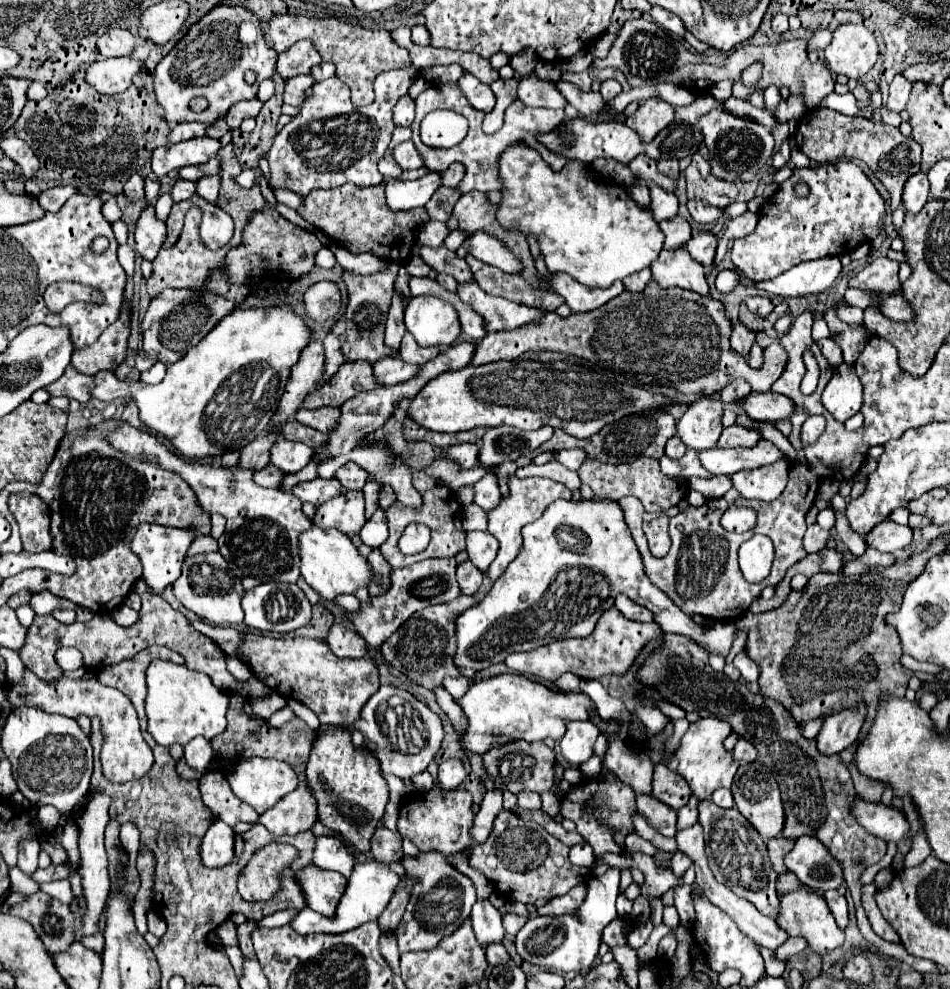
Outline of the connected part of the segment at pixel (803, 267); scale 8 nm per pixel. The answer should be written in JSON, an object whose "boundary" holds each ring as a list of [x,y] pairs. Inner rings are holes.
{"boundary":[[[823,257],[817,261],[801,263],[773,279],[759,281],[755,283],[755,287],[781,297],[801,297],[809,293],[827,291],[839,277],[839,271],[841,271],[839,257]]]}

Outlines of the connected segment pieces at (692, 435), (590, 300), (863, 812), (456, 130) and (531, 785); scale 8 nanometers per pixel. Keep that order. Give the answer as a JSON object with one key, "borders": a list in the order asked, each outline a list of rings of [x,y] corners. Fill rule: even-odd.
{"borders":[[[[699,395],[699,399],[693,405],[689,405],[689,409],[679,419],[677,433],[689,449],[713,449],[723,431],[721,417],[723,403],[713,401],[707,395]]],[[[553,273],[549,277],[539,275],[539,277],[545,283],[545,287],[539,287],[539,289],[547,289],[547,291],[561,295],[573,313],[587,313],[587,311],[599,309],[605,303],[609,303],[613,297],[625,291],[621,281],[615,281],[609,289],[591,289],[565,273]]],[[[857,799],[851,807],[851,813],[857,819],[857,823],[865,827],[865,831],[885,839],[887,843],[889,841],[897,843],[905,839],[911,831],[905,815],[895,807],[885,807],[883,803],[871,805],[871,803],[865,803],[863,799]]],[[[431,111],[421,121],[421,141],[427,147],[453,147],[465,133],[469,123],[455,111]]],[[[511,741],[503,745],[501,749],[491,749],[483,755],[485,769],[491,777],[501,777],[503,783],[511,793],[519,793],[523,789],[541,793],[549,791],[555,783],[555,773],[553,767],[557,763],[553,749],[549,749],[543,741],[541,743],[527,743],[527,741]]]]}

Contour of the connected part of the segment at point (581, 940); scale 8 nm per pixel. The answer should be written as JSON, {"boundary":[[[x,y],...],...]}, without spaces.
{"boundary":[[[611,867],[603,877],[593,877],[587,881],[587,895],[581,909],[577,909],[575,915],[565,917],[533,917],[529,919],[523,929],[517,933],[515,947],[523,961],[545,967],[555,973],[581,973],[587,971],[597,953],[601,943],[601,933],[609,921],[617,917],[615,899],[619,889],[619,869]]]}

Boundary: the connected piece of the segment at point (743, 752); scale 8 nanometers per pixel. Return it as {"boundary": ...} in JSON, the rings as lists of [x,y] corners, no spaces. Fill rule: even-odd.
{"boundary":[[[739,739],[737,745],[735,745],[735,749],[733,749],[733,757],[739,763],[751,763],[751,761],[757,759],[757,749],[749,741]]]}

